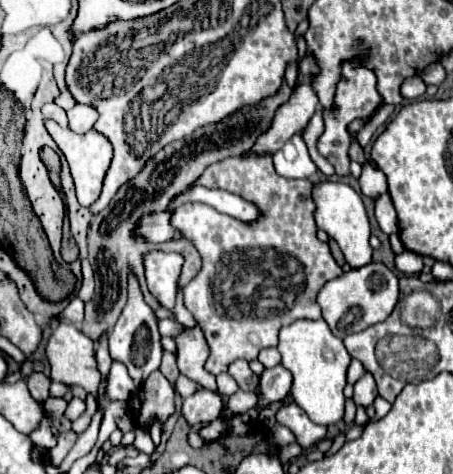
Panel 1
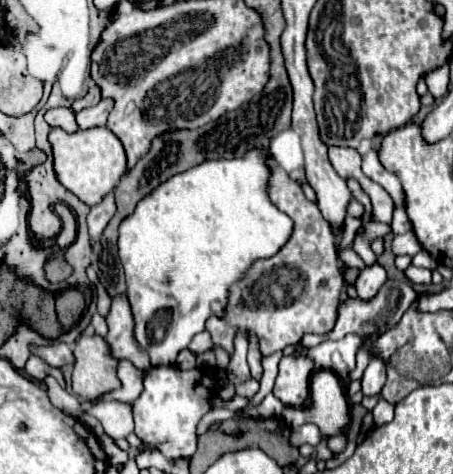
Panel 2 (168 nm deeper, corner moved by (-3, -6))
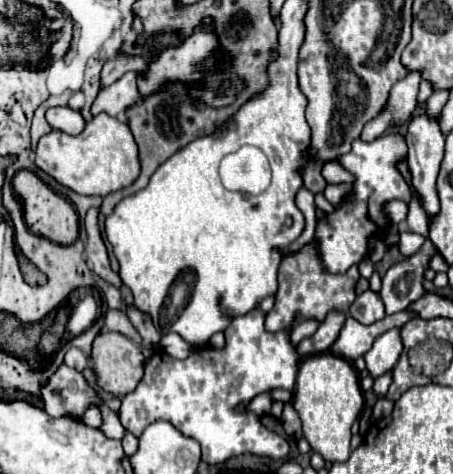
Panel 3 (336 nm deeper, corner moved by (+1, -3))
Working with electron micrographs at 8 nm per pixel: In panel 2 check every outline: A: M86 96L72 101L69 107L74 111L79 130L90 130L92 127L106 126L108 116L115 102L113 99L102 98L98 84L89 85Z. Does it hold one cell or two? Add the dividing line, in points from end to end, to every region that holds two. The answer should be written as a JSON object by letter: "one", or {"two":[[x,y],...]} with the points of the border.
{"A":{"two":[[103,98],[96,104],[82,108],[75,114]]}}

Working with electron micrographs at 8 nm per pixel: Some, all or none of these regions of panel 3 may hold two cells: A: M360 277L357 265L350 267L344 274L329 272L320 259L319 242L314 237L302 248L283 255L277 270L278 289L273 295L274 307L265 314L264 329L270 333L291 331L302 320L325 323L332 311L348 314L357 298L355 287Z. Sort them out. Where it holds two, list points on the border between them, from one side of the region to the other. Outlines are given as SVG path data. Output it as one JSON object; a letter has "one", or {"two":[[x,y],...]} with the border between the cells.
{"A":"one"}

